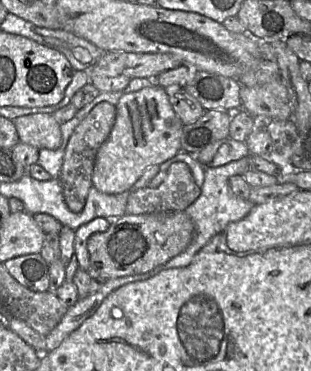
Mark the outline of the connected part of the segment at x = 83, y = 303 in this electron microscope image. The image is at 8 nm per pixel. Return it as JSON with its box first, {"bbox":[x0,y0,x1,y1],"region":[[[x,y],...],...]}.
{"bbox":[45,265,161,351],"region":[[[161,265],[145,273],[106,279],[96,293],[85,298],[79,298],[73,306],[68,307],[58,325],[45,337],[47,351],[56,349],[72,332],[78,329],[86,319],[97,311],[103,300],[111,292],[125,284],[149,279],[160,271]]]}

